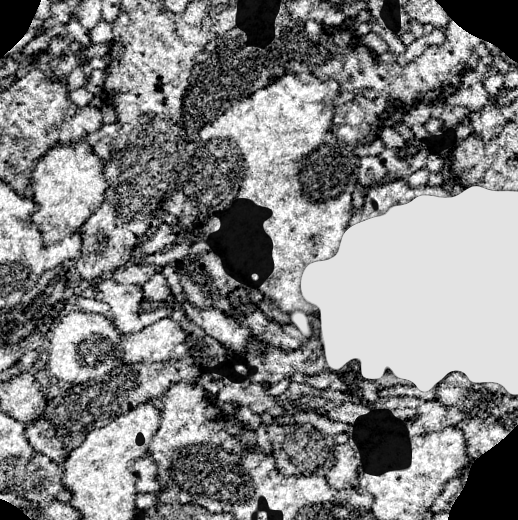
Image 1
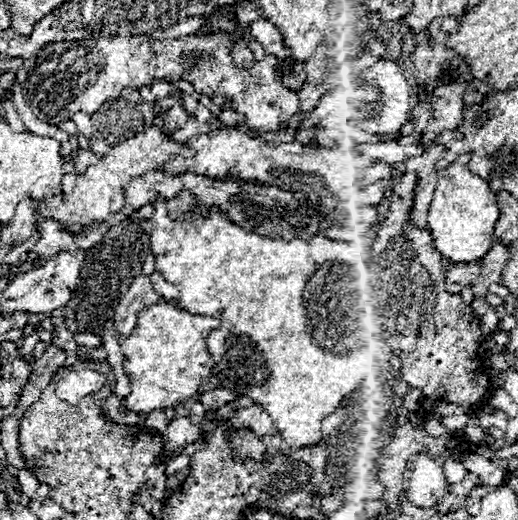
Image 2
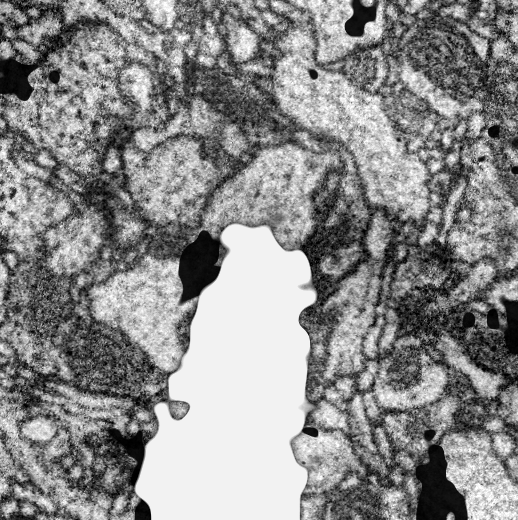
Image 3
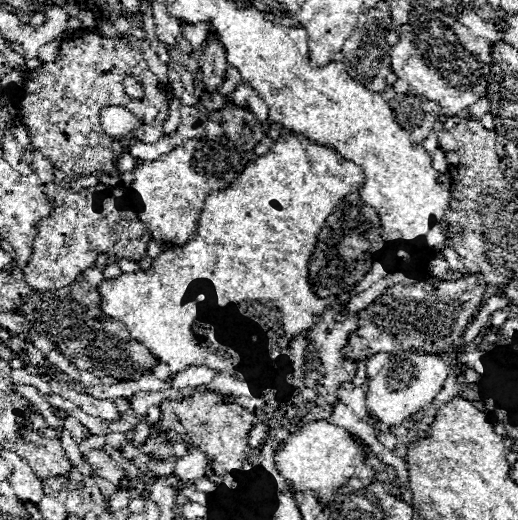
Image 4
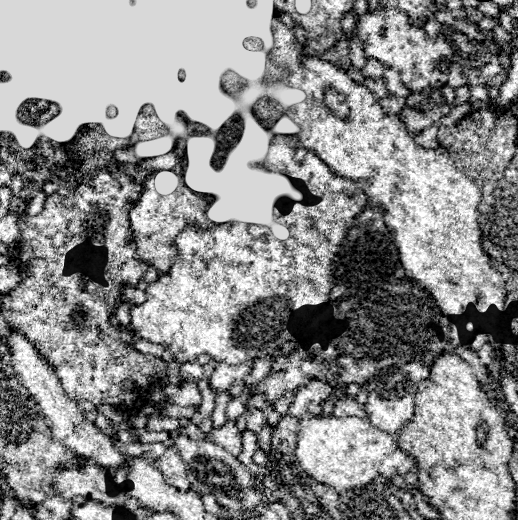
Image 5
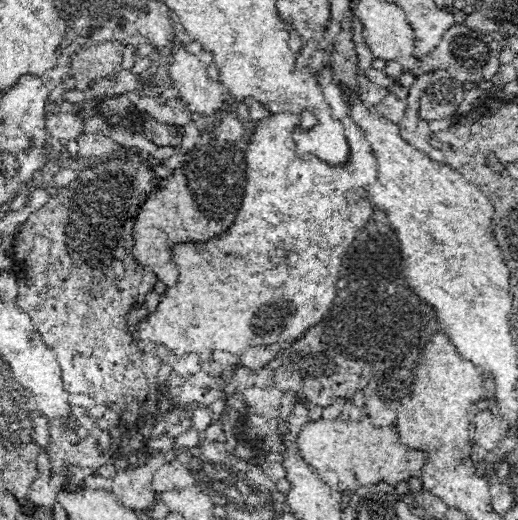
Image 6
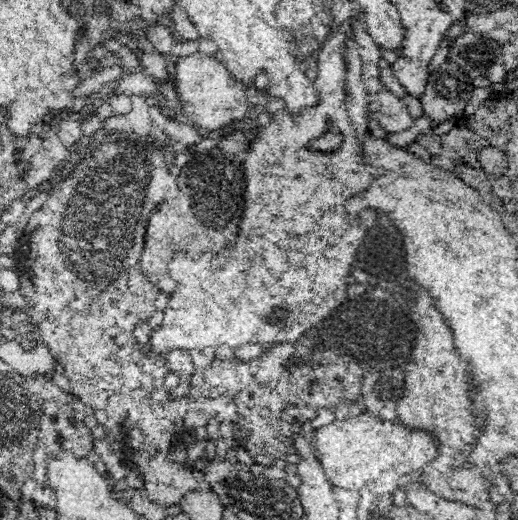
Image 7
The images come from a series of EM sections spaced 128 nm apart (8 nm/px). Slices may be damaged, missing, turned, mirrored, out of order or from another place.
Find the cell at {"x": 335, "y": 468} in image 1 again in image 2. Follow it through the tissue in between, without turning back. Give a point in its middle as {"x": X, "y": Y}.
{"x": 83, "y": 122}

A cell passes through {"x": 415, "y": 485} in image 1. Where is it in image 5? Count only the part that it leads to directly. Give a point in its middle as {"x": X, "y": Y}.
{"x": 318, "y": 0}

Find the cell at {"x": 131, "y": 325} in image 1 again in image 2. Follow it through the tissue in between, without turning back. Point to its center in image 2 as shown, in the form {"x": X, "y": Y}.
{"x": 390, "y": 152}

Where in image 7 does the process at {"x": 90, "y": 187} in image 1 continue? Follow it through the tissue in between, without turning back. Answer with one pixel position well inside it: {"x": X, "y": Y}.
{"x": 362, "y": 453}

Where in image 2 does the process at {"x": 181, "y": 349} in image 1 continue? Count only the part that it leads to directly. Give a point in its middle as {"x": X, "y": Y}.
{"x": 322, "y": 126}

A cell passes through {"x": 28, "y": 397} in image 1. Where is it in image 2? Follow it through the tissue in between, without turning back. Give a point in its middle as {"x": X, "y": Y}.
{"x": 426, "y": 7}

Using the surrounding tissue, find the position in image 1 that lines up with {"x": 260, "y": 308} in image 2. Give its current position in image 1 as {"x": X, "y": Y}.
{"x": 277, "y": 222}

